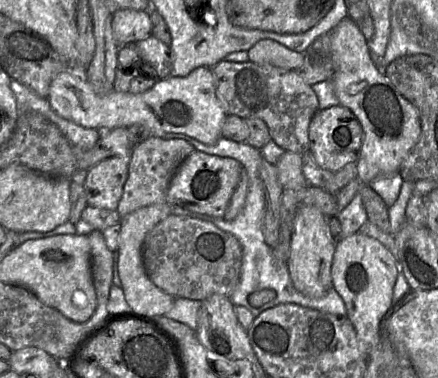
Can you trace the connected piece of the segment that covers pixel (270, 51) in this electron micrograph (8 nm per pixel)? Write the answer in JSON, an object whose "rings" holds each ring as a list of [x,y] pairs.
{"rings":[[[262,40],[248,51],[248,61],[269,64],[286,70],[297,70],[304,62],[304,54],[295,52],[273,40]]]}

